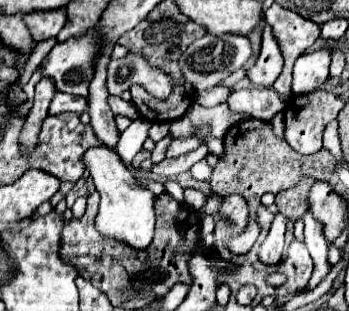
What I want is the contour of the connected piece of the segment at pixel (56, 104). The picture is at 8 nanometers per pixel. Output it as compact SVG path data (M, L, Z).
M57 93L55 99L51 101L49 107L49 115L59 115L65 111L73 111L73 113L83 113L87 109L87 101L79 99L77 95L67 95L67 93Z

